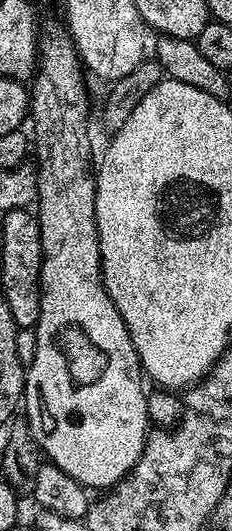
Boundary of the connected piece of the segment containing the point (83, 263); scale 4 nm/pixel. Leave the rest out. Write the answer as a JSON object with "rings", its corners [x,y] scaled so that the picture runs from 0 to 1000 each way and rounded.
{"rings":[[[289,53],[185,56],[164,77],[164,121],[155,136],[129,153],[129,235],[155,241],[147,250],[147,316],[155,320],[155,377],[151,399],[172,412],[172,441],[181,443],[181,510],[172,512],[172,599],[155,610],[164,661],[147,661],[147,684],[112,689],[103,704],[103,746],[95,750],[95,778],[121,795],[147,827],[172,836],[172,851],[220,874],[267,879],[276,887],[336,910],[353,910],[384,925],[461,925],[504,913],[534,896],[569,885],[578,872],[621,847],[621,836],[647,814],[647,791],[634,778],[638,740],[625,712],[612,708],[603,678],[586,667],[578,646],[543,623],[543,608],[491,578],[474,556],[448,539],[448,518],[431,510],[431,452],[414,426],[414,328],[405,324],[405,296],[397,303],[397,266],[379,260],[379,168],[362,162],[371,130],[349,117],[341,96],[297,68]]]}

